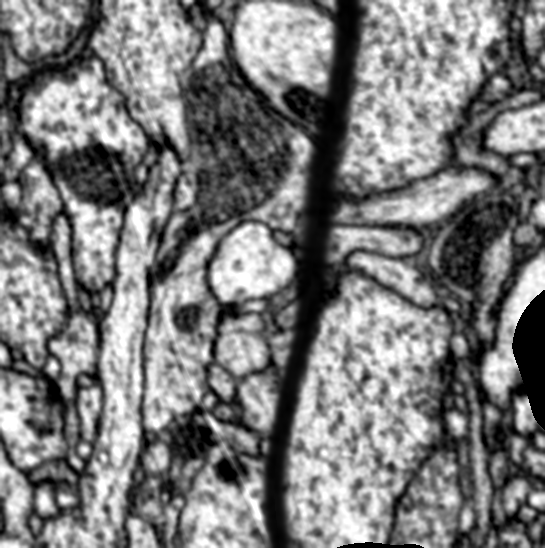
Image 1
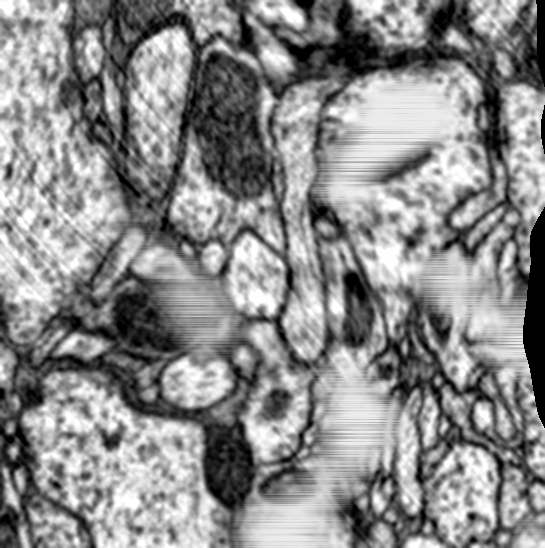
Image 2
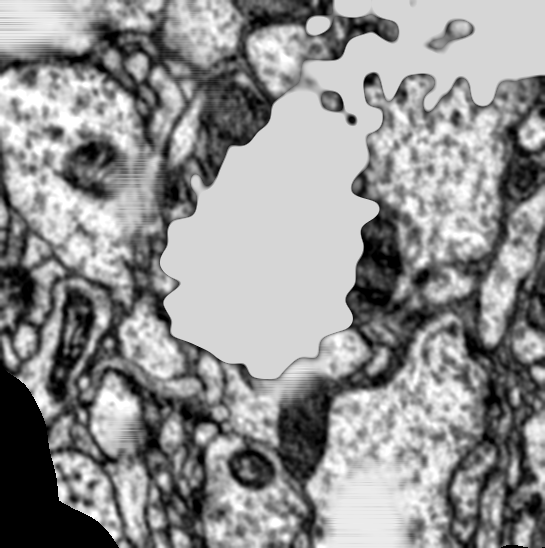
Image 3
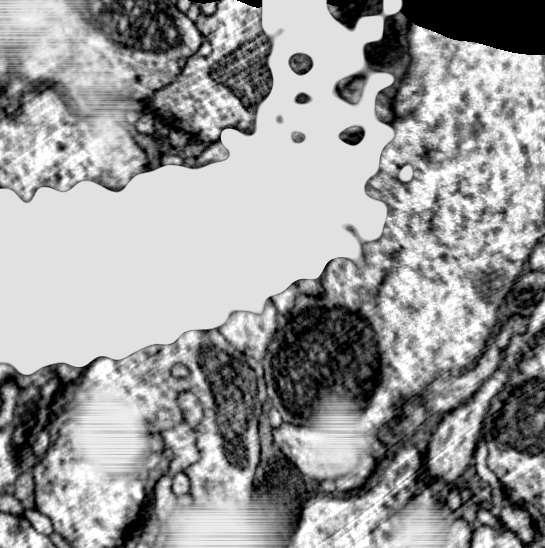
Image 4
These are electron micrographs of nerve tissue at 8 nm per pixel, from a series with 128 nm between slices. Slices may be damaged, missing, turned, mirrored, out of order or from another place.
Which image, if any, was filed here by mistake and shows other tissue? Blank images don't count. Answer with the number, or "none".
none

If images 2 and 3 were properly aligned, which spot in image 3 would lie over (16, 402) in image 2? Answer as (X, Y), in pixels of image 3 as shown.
(493, 328)

